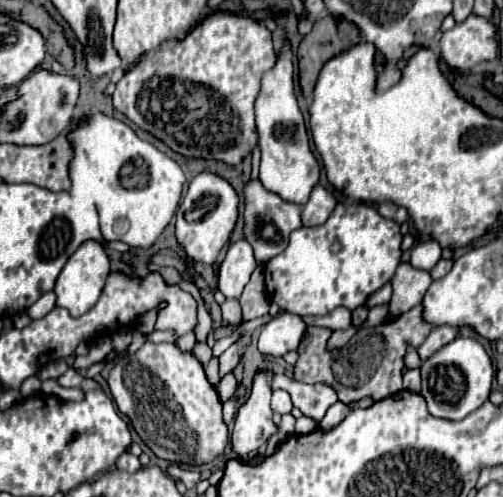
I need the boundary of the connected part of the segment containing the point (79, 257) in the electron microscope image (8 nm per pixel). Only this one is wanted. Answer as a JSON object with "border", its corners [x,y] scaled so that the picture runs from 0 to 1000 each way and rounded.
{"border":[[[207,479],[205,485],[177,481],[177,485],[169,485],[169,489],[137,517],[137,525],[133,525],[129,537],[125,537],[125,545],[121,545],[117,557],[113,557],[113,569],[109,569],[113,614],[117,614],[117,618],[129,618],[145,638],[157,638],[157,634],[173,630],[173,626],[193,610],[193,602],[197,602],[201,586],[205,586],[209,561],[213,561],[213,553],[217,553],[217,545],[221,545],[217,517],[213,517],[213,505],[209,505],[205,493],[243,509],[260,507],[260,497],[241,485],[211,487]]]}

